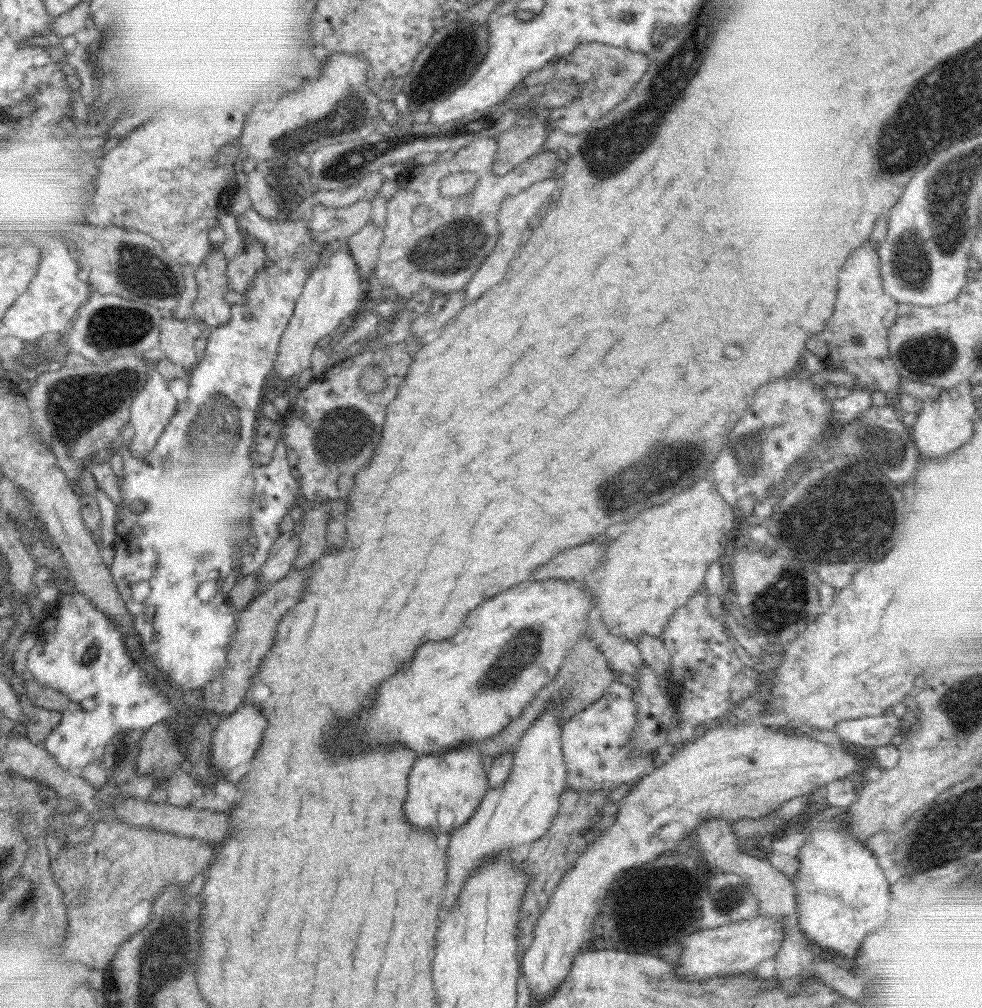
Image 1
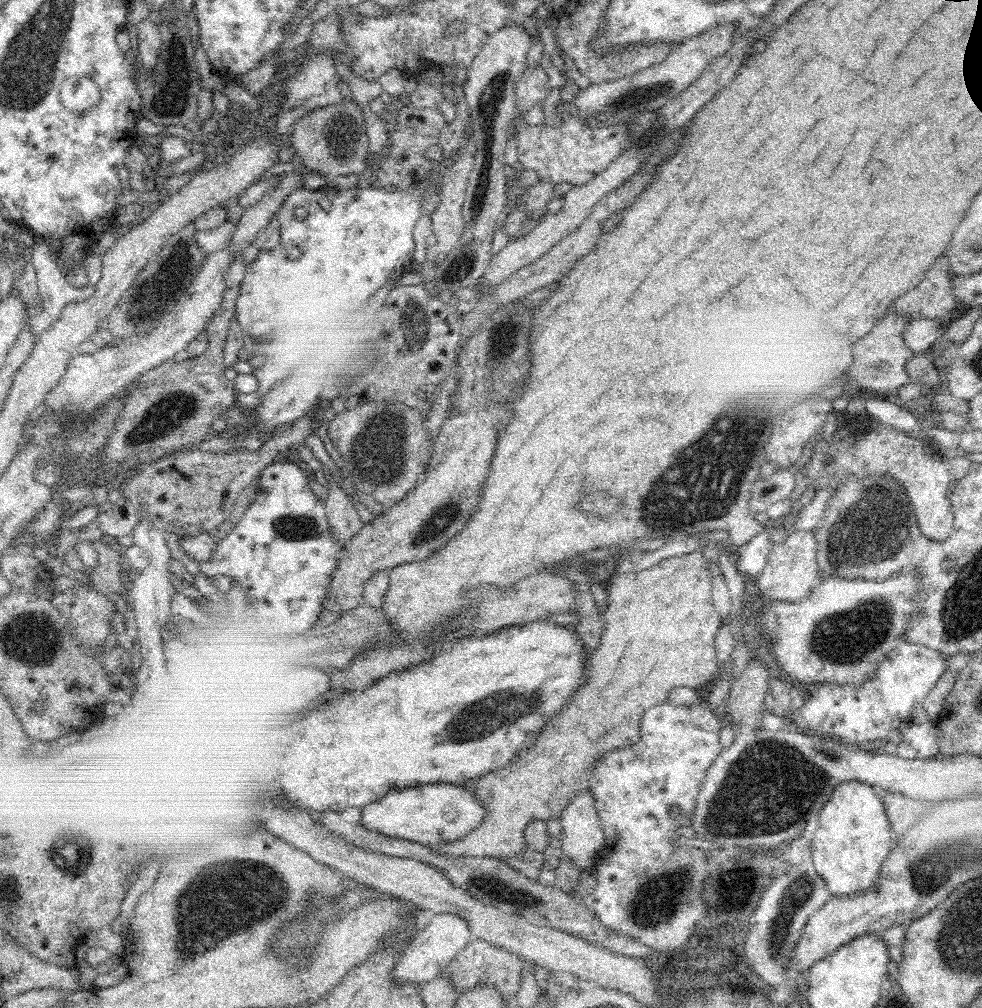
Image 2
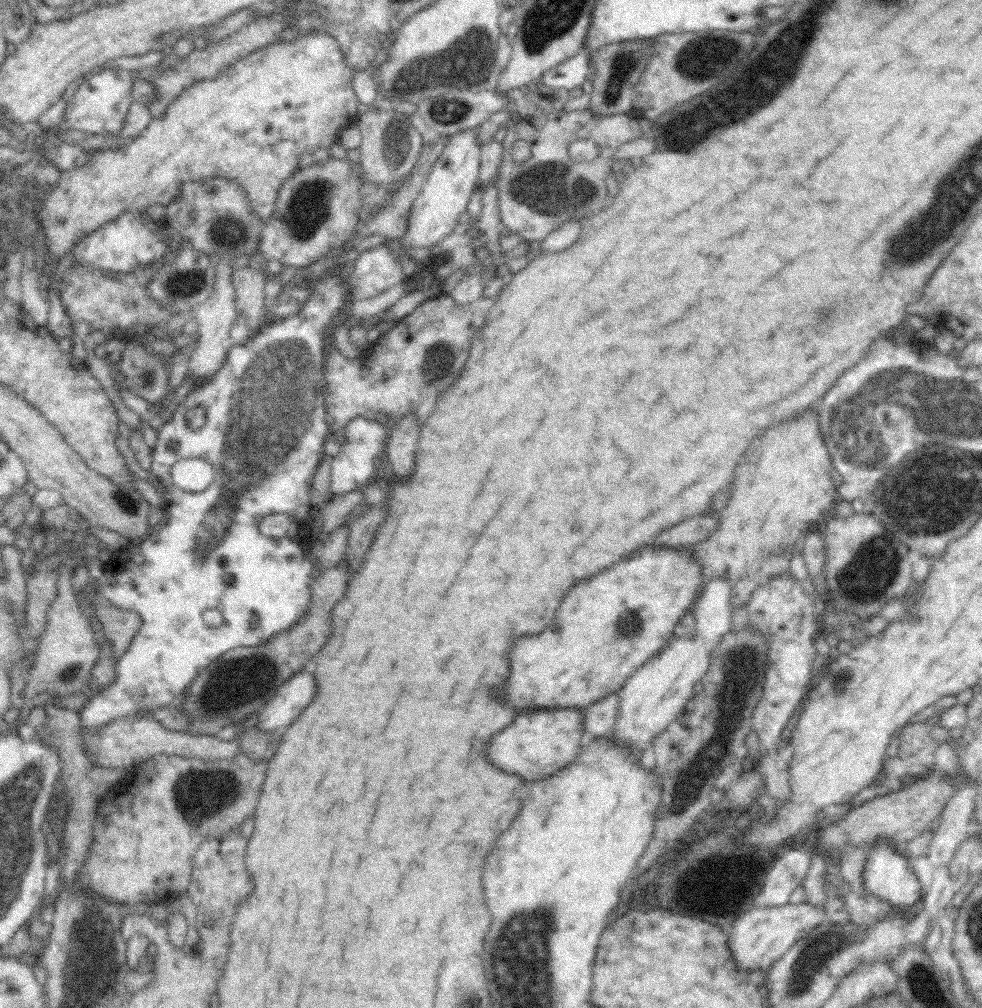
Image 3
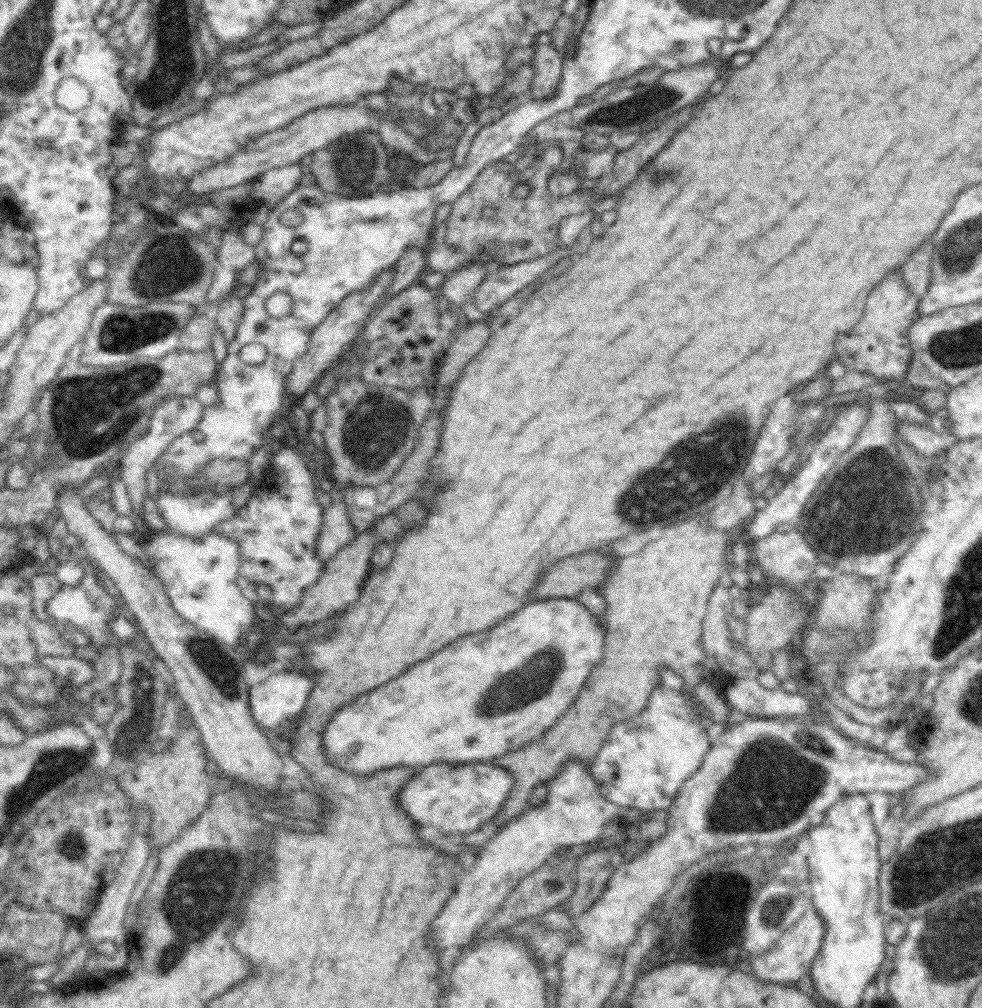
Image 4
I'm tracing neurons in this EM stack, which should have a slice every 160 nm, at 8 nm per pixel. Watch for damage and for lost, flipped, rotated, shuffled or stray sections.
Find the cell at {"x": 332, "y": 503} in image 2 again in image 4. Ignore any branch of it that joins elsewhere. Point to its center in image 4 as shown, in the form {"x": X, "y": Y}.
{"x": 336, "y": 530}

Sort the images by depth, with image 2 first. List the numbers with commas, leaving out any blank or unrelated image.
2, 4, 1, 3

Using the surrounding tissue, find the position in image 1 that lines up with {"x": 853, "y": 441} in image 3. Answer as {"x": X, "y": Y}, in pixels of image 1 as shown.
{"x": 759, "y": 469}

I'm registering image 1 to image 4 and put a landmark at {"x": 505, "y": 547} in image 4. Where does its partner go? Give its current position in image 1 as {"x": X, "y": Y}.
{"x": 468, "y": 545}

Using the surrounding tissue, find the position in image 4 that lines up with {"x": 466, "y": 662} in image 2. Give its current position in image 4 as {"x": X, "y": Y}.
{"x": 468, "y": 649}

